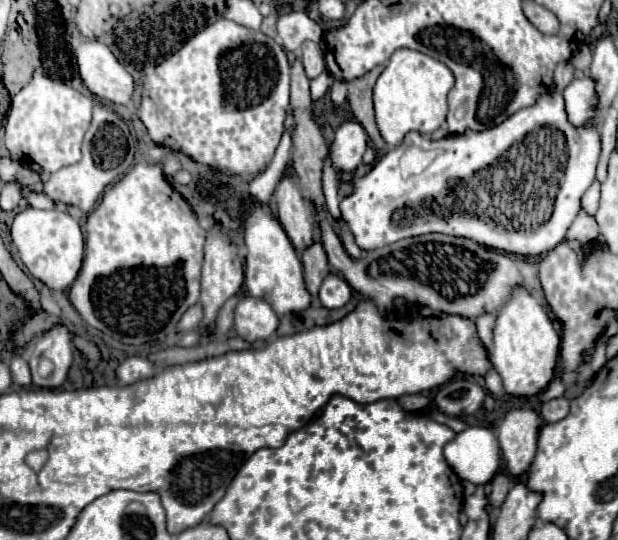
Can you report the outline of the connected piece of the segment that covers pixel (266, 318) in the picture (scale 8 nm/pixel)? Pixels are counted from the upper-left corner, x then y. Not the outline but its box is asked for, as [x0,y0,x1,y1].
[234,295,278,341]

